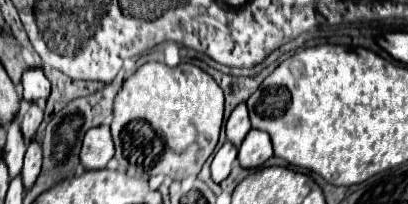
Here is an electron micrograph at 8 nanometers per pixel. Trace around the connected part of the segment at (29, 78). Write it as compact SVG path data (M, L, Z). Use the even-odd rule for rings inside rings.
M35 66L23 72L23 98L27 102L37 102L41 98L47 98L49 92L51 92L51 84L43 74L43 68Z

